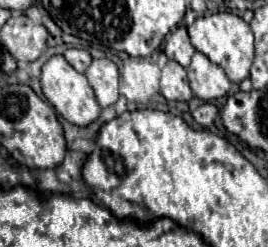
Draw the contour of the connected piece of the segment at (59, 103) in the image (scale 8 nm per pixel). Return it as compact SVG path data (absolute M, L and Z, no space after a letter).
M53 55L49 57L49 61L43 65L41 69L41 89L43 89L43 95L47 97L47 101L55 107L55 111L67 119L69 123L75 123L75 125L81 125L81 127L87 127L89 123L93 123L99 113L101 113L101 107L93 95L93 89L89 87L87 79L83 73L75 71L63 55Z

